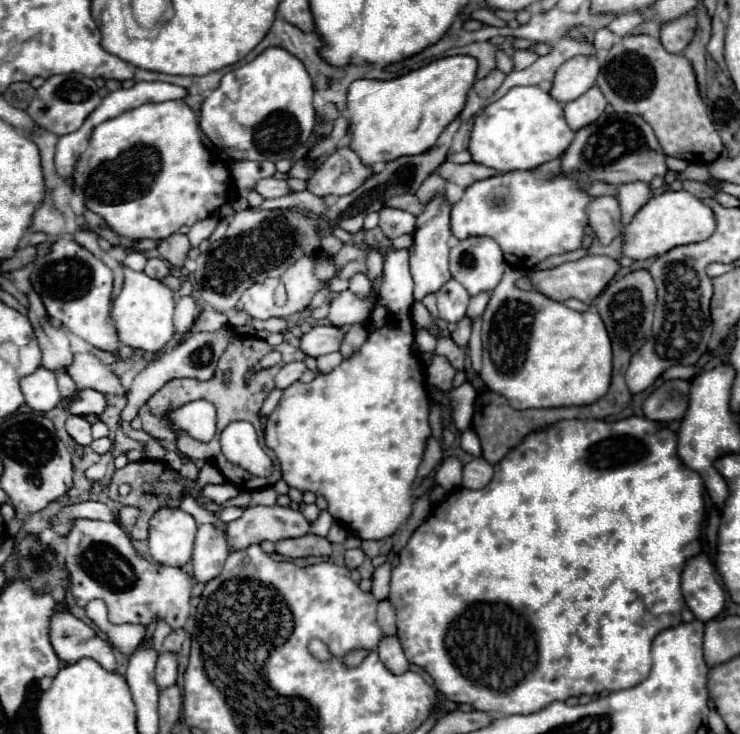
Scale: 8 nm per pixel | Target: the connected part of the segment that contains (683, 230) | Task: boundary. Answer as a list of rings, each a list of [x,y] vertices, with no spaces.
[[[665,191],[661,195],[651,197],[621,229],[623,245],[621,253],[629,259],[649,259],[649,257],[659,257],[667,253],[669,249],[677,245],[687,245],[687,243],[697,243],[715,231],[715,217],[713,211],[695,195],[687,191]]]

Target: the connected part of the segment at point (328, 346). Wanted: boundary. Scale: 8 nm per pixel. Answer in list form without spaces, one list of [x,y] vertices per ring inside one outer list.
[[[315,325],[309,333],[305,333],[299,339],[299,347],[305,355],[319,357],[319,355],[327,355],[331,351],[337,351],[341,345],[341,339],[343,339],[343,333],[337,327]]]

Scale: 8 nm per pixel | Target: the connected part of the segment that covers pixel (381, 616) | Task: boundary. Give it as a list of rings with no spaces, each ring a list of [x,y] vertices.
[[[387,599],[377,603],[377,621],[385,635],[395,635],[395,609]]]

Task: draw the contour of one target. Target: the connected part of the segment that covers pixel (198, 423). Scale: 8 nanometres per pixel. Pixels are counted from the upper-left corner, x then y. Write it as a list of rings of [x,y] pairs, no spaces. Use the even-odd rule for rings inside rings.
[[[207,401],[187,403],[169,415],[169,425],[175,429],[187,431],[193,439],[211,441],[215,435],[215,407]]]

